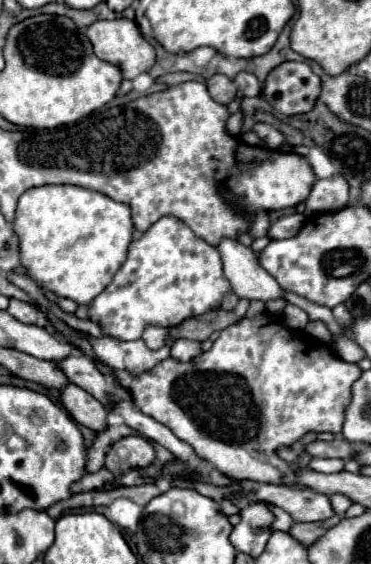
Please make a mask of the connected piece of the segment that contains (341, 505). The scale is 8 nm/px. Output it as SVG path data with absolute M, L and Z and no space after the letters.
M340 493L332 495L332 497L330 497L330 501L332 501L332 507L334 507L334 511L336 511L336 513L340 513L340 515L342 515L342 513L344 513L344 511L346 511L346 509L348 509L352 503L354 503L350 497L346 497L346 495L340 495Z

